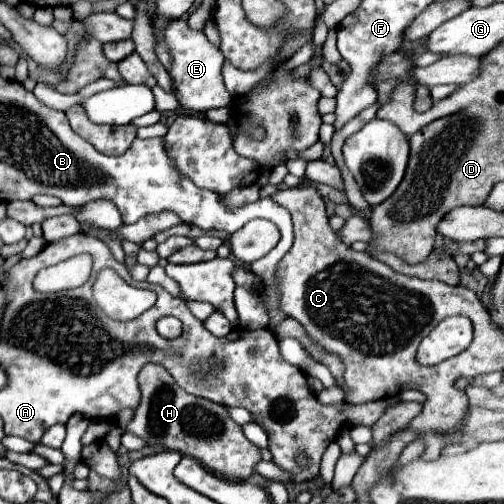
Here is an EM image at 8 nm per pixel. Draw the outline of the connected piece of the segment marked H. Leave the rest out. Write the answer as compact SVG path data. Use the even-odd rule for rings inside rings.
M145 365L139 373L141 403L135 417L125 427L127 433L141 437L149 447L163 447L195 457L207 471L221 475L227 481L245 481L255 475L255 465L261 461L259 447L255 447L229 417L227 407L199 399L179 389L173 377L161 365Z

